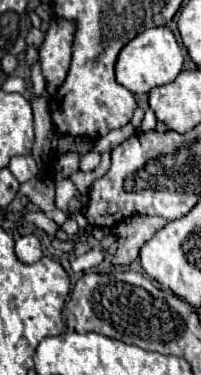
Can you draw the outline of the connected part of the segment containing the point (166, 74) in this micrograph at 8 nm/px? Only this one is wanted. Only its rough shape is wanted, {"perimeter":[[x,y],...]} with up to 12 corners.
{"perimeter":[[168,27],[130,39],[116,59],[116,81],[148,93],[182,71]]}

